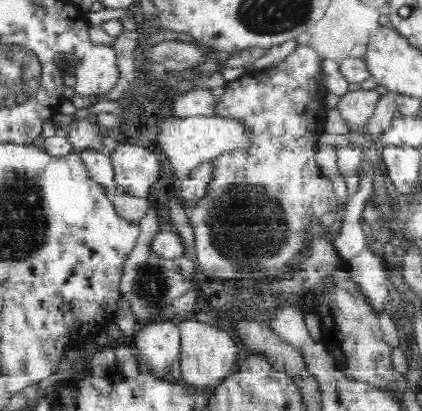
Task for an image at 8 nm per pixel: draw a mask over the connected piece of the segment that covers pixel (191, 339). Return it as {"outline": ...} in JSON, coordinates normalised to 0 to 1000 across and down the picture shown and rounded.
{"outline":[[[457,771],[445,781],[424,788],[429,800],[429,852],[424,878],[429,881],[431,925],[441,934],[483,944],[505,942],[514,932],[531,927],[564,900],[564,878],[571,839],[559,835],[536,808],[533,793],[507,793],[493,786],[476,786]]]}

